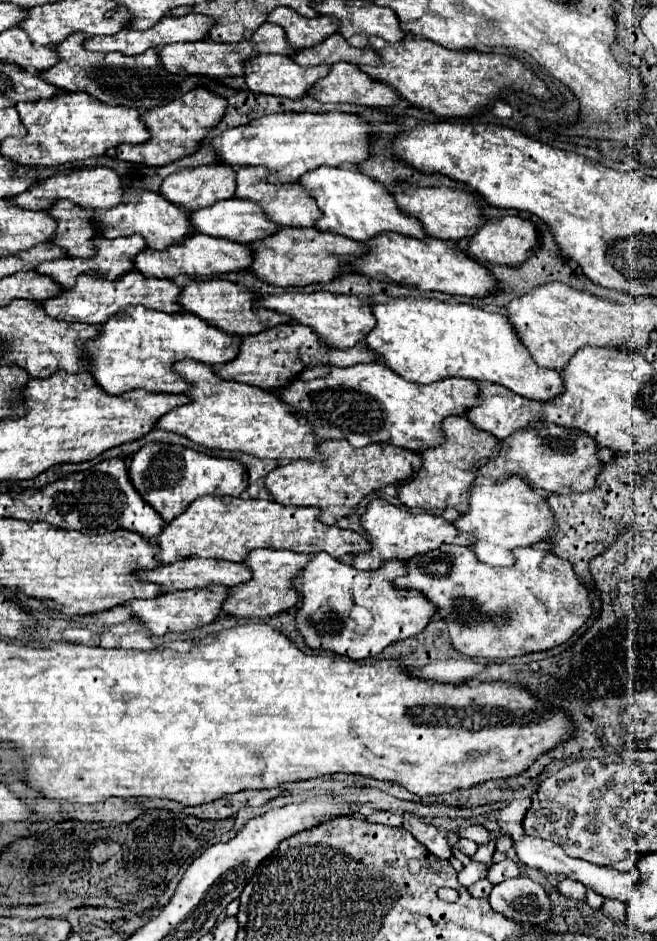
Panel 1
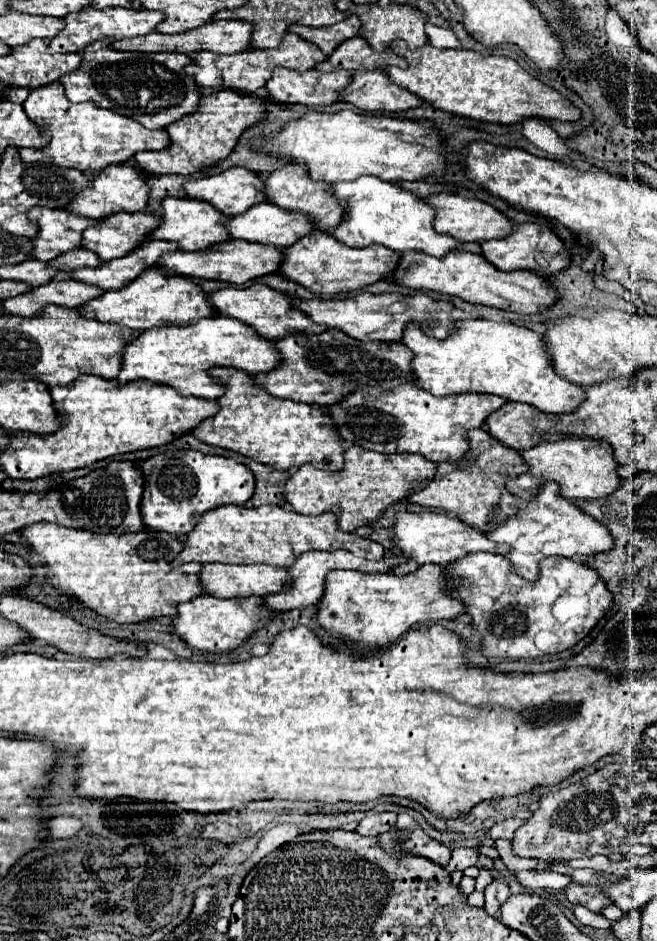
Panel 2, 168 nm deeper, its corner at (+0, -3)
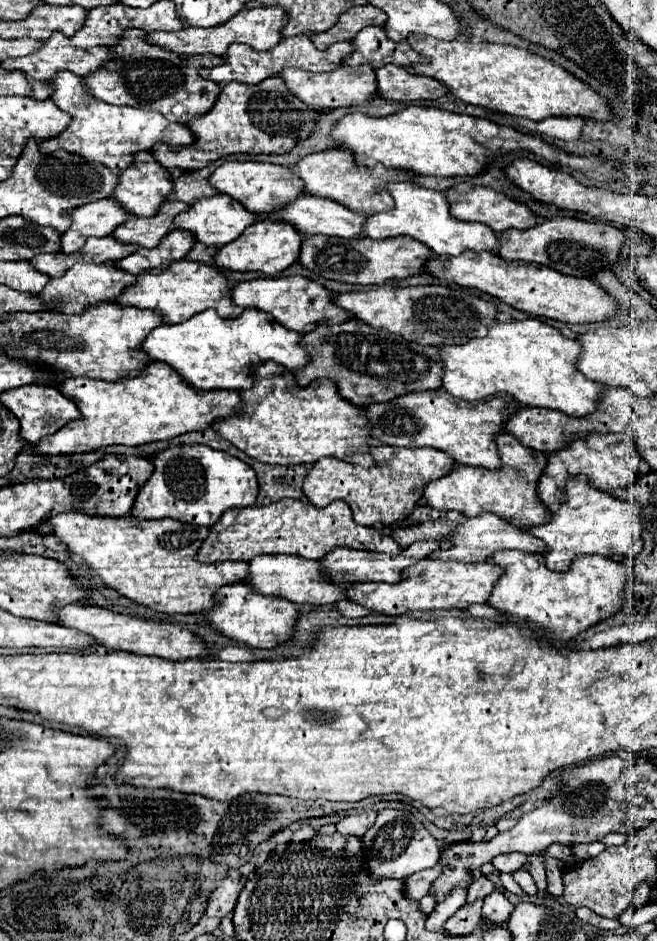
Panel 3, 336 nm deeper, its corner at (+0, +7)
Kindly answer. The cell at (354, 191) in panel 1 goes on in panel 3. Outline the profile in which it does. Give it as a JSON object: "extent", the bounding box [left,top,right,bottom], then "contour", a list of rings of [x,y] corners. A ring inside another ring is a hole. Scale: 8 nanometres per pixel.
{"extent":[360,181,498,255],"contour":[[[390,181],[390,183],[384,183],[380,189],[386,189],[394,197],[396,207],[392,211],[382,211],[382,213],[374,213],[366,217],[360,237],[388,239],[388,237],[408,235],[424,243],[438,255],[460,255],[464,249],[472,249],[472,251],[496,251],[498,249],[498,237],[488,225],[466,223],[466,221],[458,221],[450,217],[448,201],[444,193],[420,187],[414,181]]]}

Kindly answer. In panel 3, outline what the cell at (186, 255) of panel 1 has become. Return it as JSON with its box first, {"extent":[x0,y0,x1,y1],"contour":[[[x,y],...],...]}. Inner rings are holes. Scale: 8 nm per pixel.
{"extent":[214,221,302,275],"contour":[[[258,221],[250,225],[238,239],[232,243],[220,247],[214,255],[214,263],[218,269],[232,273],[232,271],[262,271],[268,275],[276,275],[290,267],[300,253],[302,237],[300,233],[288,225],[288,223],[276,223],[276,221]]]}

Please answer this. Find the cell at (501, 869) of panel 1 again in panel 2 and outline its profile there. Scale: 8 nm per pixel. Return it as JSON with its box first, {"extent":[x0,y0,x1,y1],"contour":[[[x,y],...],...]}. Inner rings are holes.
{"extent":[484,881,510,917],"contour":[[[492,881],[492,883],[486,887],[484,895],[486,895],[486,905],[484,905],[486,913],[492,915],[492,917],[498,917],[502,903],[510,897],[510,889],[508,889],[508,885],[504,885],[504,883],[500,883],[500,881]]]}

